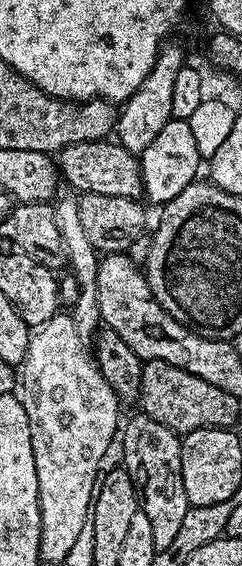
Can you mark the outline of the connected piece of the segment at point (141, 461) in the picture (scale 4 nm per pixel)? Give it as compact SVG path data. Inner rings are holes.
M137 415L123 422L122 441L124 437L123 468L128 470L136 485L139 512L150 519L150 528L154 547L158 550L168 546L180 529L182 518L190 508L186 499L186 487L182 487L181 438L170 427L154 423L154 419Z

